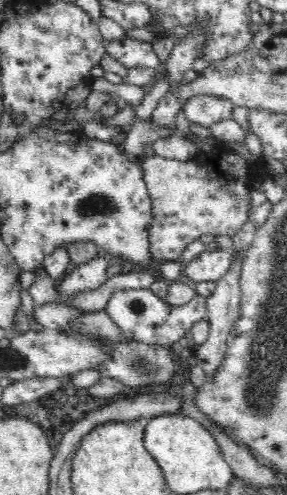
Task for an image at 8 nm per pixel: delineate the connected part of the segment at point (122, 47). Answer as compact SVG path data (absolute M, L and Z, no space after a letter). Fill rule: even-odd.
M125 35L107 45L109 45L109 56L124 65L127 71L139 66L156 69L160 64L155 51L153 51L152 43Z

